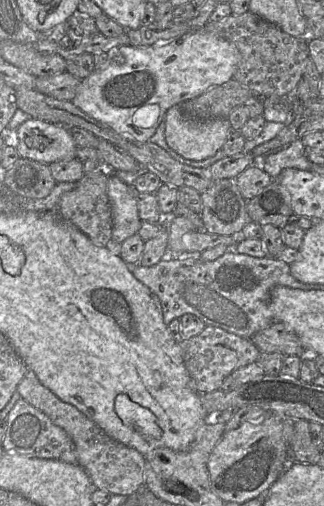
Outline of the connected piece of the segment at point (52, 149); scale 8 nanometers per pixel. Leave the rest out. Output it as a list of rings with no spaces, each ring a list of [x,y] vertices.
[[[29,118],[16,131],[20,158],[46,165],[75,159],[77,145],[63,126]]]

